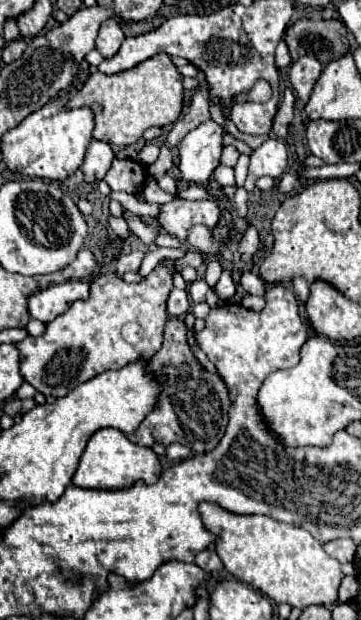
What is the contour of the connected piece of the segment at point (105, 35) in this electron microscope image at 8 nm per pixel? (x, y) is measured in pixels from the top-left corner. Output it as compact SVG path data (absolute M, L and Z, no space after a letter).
M106 19L100 25L98 37L96 37L96 49L100 51L102 57L114 57L120 49L124 41L124 33L120 29L120 25L116 23L116 19Z

